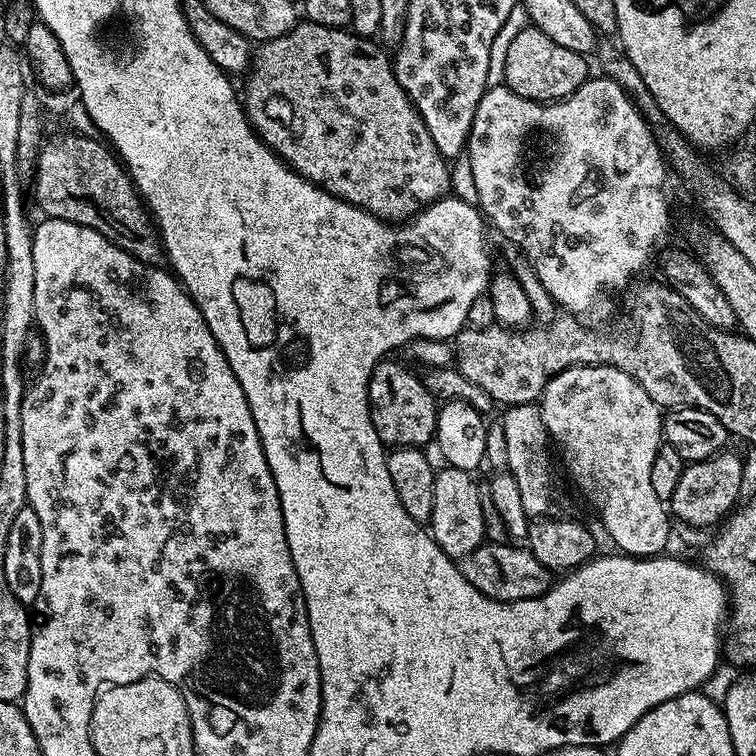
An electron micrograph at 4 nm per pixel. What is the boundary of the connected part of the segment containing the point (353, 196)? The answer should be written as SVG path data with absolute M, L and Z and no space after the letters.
M298 22L286 34L278 38L261 43L255 49L251 65L246 73L244 88L242 84L242 103L244 111L248 114L248 121L256 129L257 134L264 139L266 146L276 151L277 156L289 164L302 178L314 182L322 190L326 190L339 200L350 202L354 206L364 208L370 214L374 214L379 220L389 222L403 222L411 220L421 206L427 206L441 196L449 195L452 184L452 176L448 173L449 161L434 146L434 138L430 138L430 130L422 122L418 110L410 102L406 90L402 88L396 77L396 69L393 61L383 52L385 49L375 39L358 36L352 30L343 28L331 28L309 22Z

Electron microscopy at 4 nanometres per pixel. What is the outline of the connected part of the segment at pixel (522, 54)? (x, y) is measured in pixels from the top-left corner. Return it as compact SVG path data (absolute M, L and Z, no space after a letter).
M525 26L510 42L510 50L506 50L506 74L504 84L514 94L531 100L564 100L578 86L582 86L590 78L589 61L579 56L574 50L566 50L566 46L558 46L554 38L546 38L537 28Z

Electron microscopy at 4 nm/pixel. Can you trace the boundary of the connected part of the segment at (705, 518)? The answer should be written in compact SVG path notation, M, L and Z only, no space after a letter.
M725 450L717 456L689 463L685 467L670 501L670 512L677 521L682 520L682 524L687 527L708 530L711 529L711 524L719 525L737 507L736 499L742 496L743 492L743 455L739 451L736 453Z

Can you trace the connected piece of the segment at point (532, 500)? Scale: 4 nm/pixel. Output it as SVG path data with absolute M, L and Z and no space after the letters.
M514 404L502 416L506 432L507 453L509 464L507 471L511 472L514 482L518 482L518 491L522 494L522 506L526 506L526 514L530 518L544 518L556 504L556 472L552 469L554 452L550 447L550 437L546 426L542 422L542 414L536 404Z

